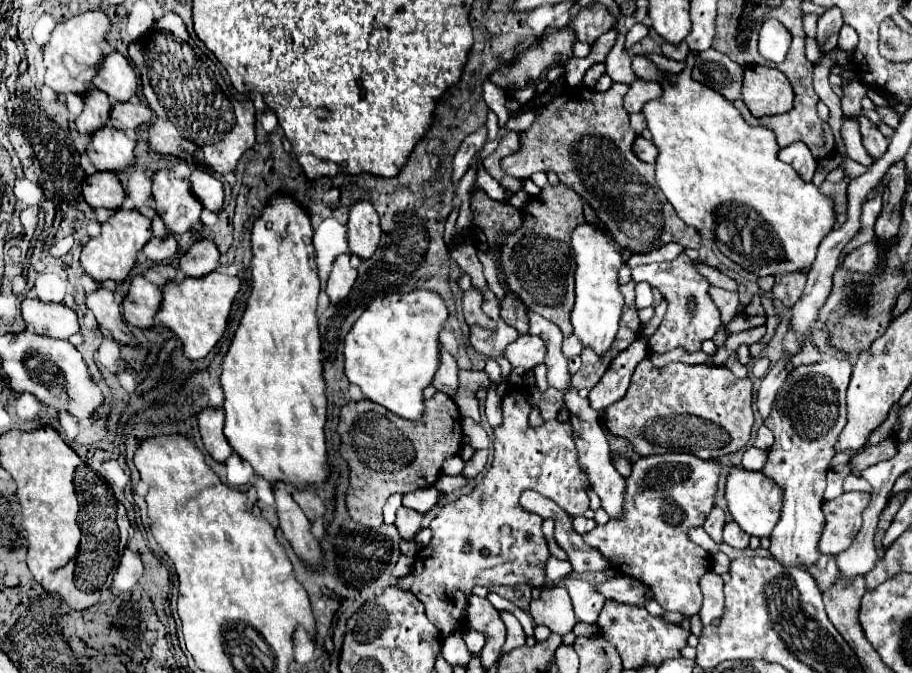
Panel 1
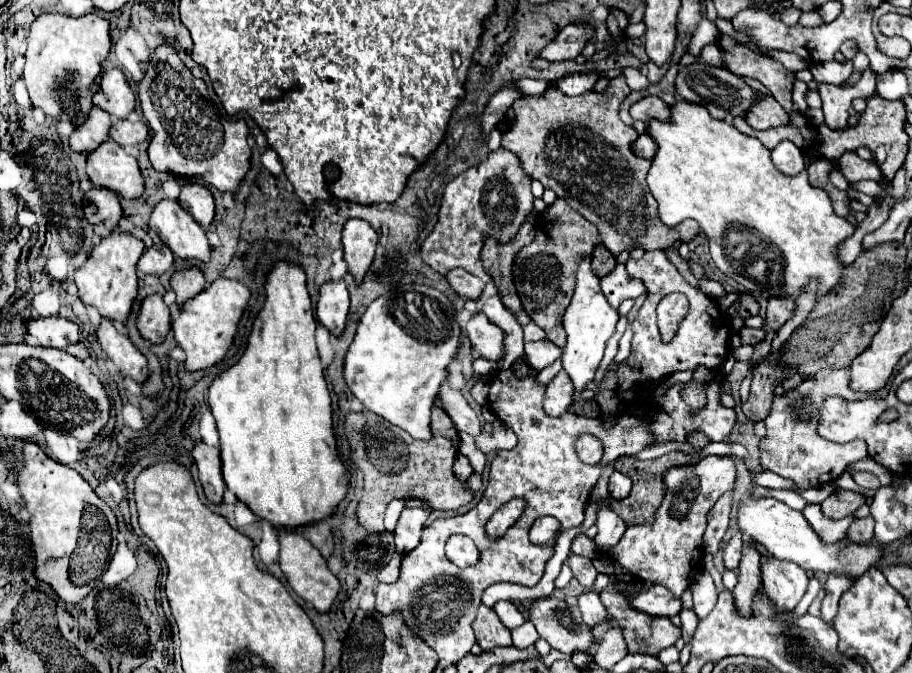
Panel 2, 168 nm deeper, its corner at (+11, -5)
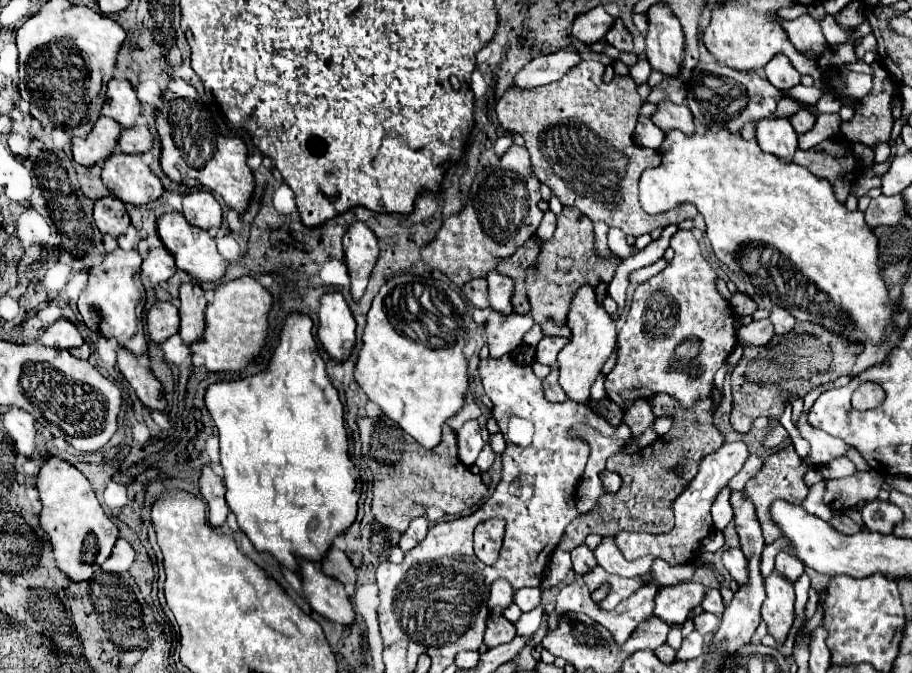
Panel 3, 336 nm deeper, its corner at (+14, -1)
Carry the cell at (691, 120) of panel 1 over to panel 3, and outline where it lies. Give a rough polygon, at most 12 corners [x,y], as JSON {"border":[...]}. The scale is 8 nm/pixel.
{"border":[[670,130],[640,206],[694,204],[796,320],[880,344],[878,240],[828,180]]}

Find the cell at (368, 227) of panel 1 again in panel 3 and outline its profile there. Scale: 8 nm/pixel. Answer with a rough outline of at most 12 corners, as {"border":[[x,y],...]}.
{"border":[[364,222],[342,240],[358,300],[378,260],[378,240]]}

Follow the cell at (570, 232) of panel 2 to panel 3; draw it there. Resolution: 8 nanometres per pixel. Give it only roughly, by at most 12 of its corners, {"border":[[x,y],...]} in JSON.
{"border":[[562,208],[554,236],[526,266],[530,316],[570,338],[566,312],[582,284],[614,278],[594,256],[594,226]]}

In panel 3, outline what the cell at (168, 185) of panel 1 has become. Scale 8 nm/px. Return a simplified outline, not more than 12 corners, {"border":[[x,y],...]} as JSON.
{"border":[[180,212],[158,218],[176,266],[202,282],[224,276],[226,260],[206,230]]}

